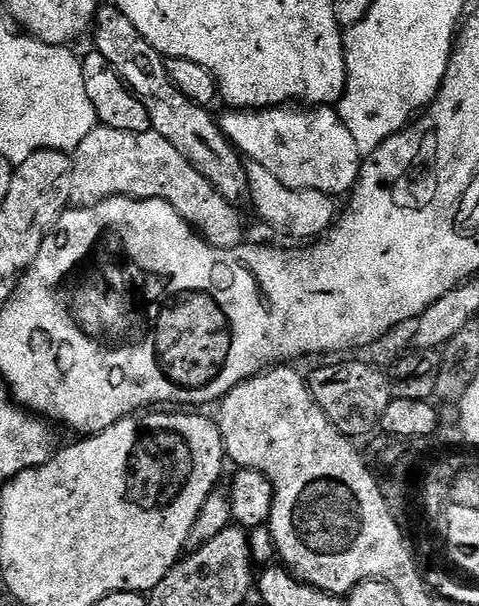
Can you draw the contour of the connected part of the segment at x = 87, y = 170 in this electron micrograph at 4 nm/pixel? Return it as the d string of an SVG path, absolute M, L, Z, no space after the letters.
M99 124L98 128L92 130L88 139L80 143L73 150L72 160L72 191L70 192L70 205L74 207L89 207L100 203L109 197L139 197L140 199L164 199L176 207L176 211L184 220L197 229L198 234L208 242L221 249L231 249L243 244L242 217L238 214L239 206L224 199L168 139L164 139L159 133L153 131L148 133L133 133L132 131L116 131L112 127Z

